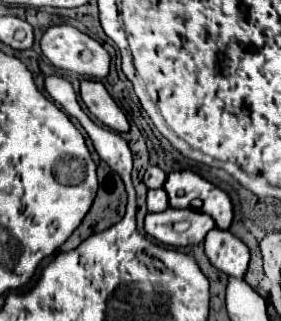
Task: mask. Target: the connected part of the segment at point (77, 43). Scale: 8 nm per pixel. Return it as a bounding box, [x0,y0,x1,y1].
[40,26,110,80]

